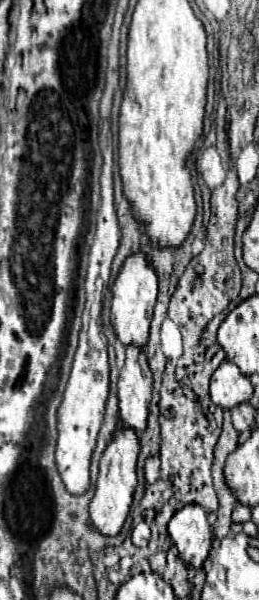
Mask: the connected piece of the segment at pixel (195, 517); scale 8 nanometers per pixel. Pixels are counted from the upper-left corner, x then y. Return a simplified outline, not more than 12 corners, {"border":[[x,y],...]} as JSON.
{"border":[[204,507],[176,511],[168,533],[182,559],[200,569],[212,547]]}

